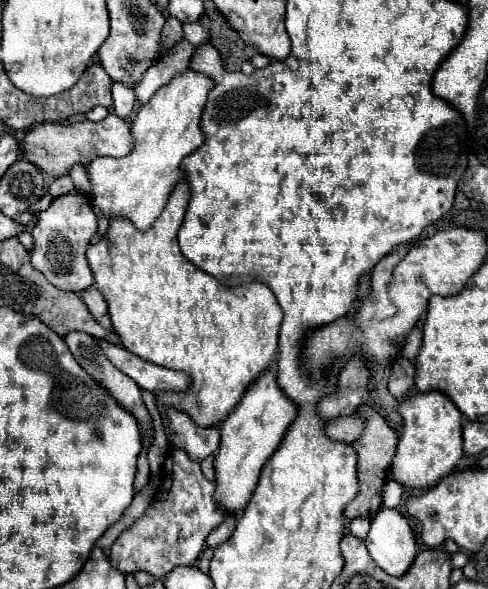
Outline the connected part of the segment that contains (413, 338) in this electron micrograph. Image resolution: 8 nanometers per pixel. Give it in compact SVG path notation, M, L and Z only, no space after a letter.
M413 328L411 334L407 336L407 344L405 344L405 348L403 348L403 356L405 356L407 360L415 362L415 360L417 360L417 354L419 354L419 350L421 350L421 342L423 342L423 332L421 332L419 328Z

